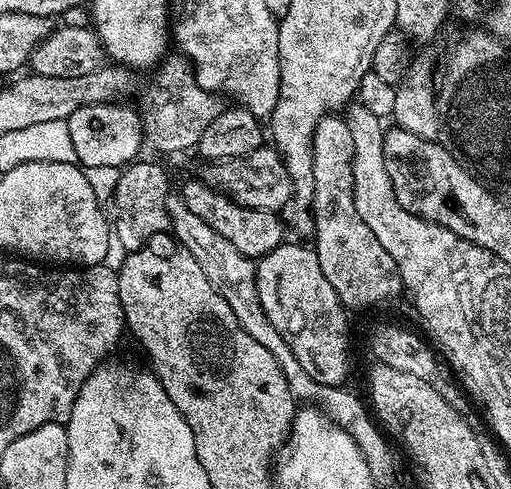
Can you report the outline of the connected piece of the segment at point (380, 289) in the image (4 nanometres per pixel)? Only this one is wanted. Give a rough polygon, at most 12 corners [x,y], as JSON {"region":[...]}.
{"region":[[340,114],[313,138],[320,268],[346,308],[403,288],[353,192],[355,141]]}

